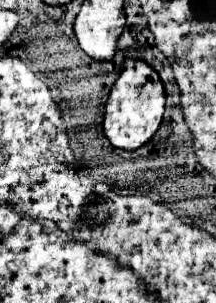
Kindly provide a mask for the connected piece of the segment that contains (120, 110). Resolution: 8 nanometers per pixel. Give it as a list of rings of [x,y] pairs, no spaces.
[[[125,58],[123,68],[119,70],[105,104],[105,120],[103,120],[105,136],[115,148],[135,150],[145,142],[149,142],[149,138],[153,138],[153,134],[161,124],[163,108],[165,108],[165,90],[159,80],[159,74],[143,60]]]

